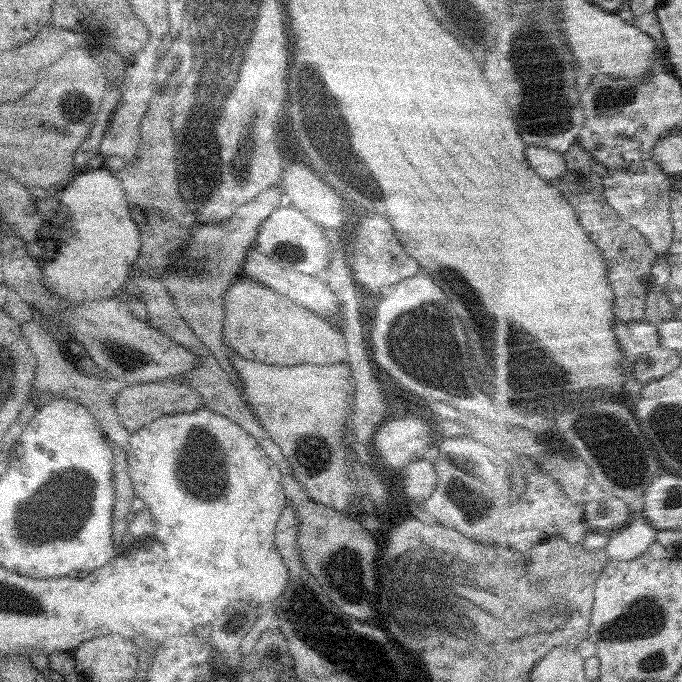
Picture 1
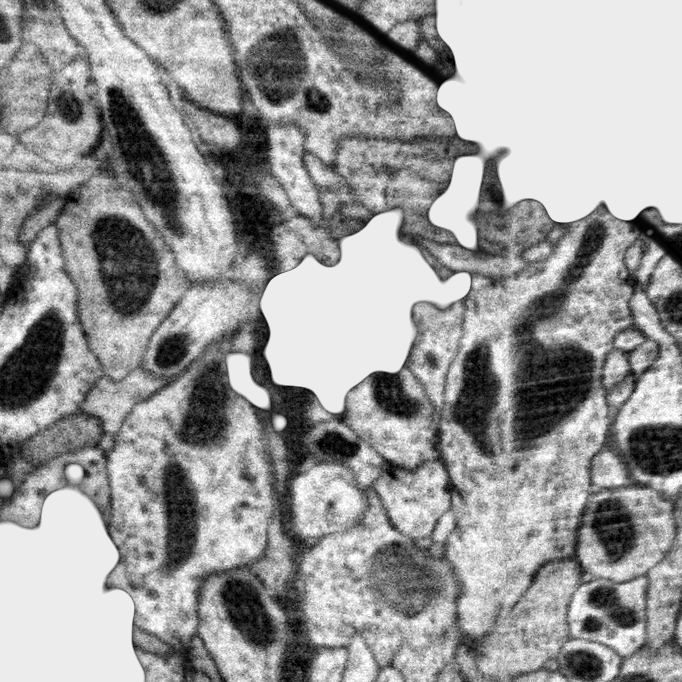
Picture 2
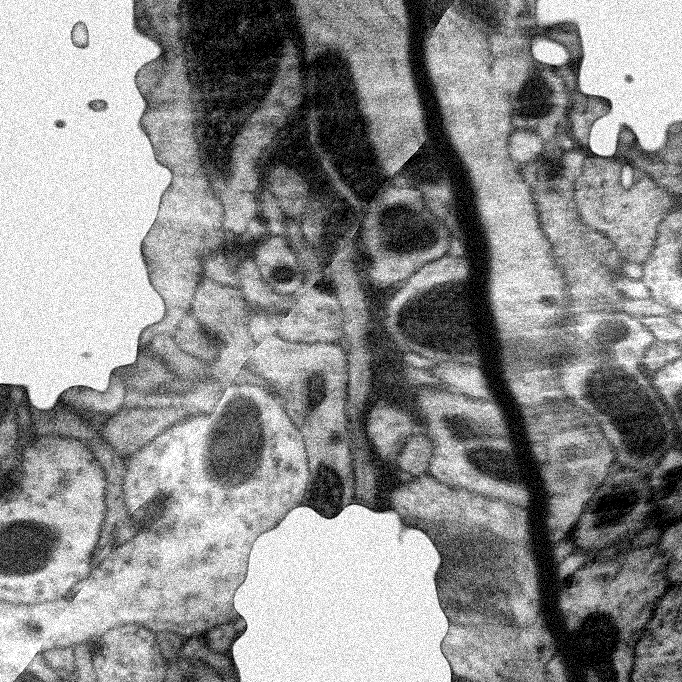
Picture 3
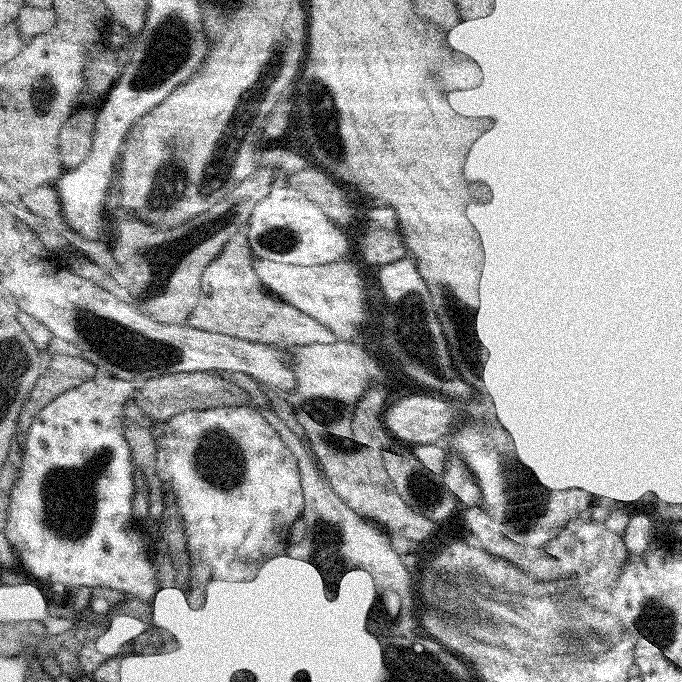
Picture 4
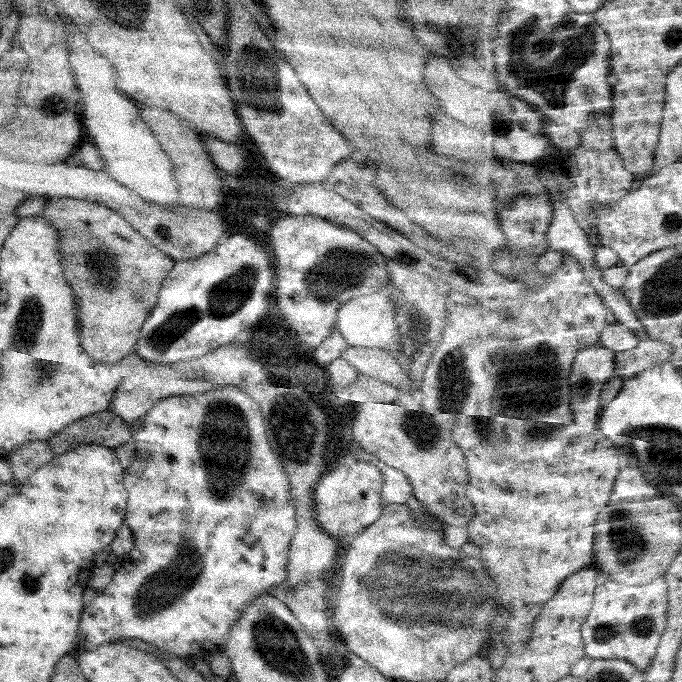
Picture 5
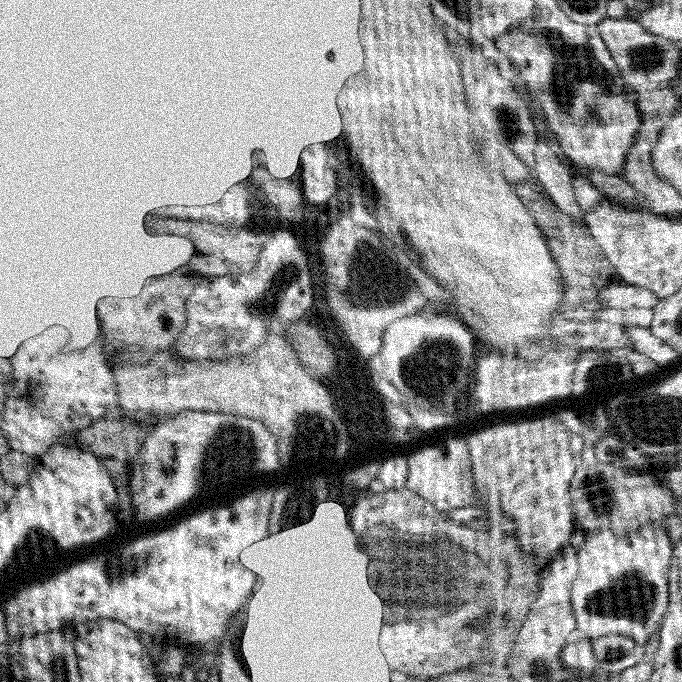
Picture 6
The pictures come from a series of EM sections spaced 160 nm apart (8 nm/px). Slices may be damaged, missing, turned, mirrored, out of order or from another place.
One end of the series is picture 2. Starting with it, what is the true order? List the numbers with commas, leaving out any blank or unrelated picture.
2, 5, 6, 3, 1, 4

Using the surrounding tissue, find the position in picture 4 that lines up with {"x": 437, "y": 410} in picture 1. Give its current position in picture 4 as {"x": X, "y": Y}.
{"x": 426, "y": 399}

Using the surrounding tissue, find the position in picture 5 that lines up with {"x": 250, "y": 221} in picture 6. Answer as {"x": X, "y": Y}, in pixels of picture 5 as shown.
{"x": 222, "y": 211}

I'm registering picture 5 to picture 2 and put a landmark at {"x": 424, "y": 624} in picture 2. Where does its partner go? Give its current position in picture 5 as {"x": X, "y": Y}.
{"x": 437, "y": 632}

